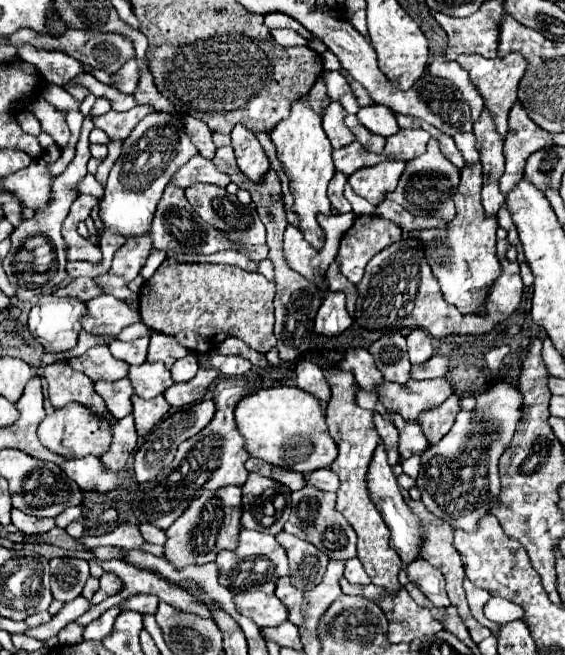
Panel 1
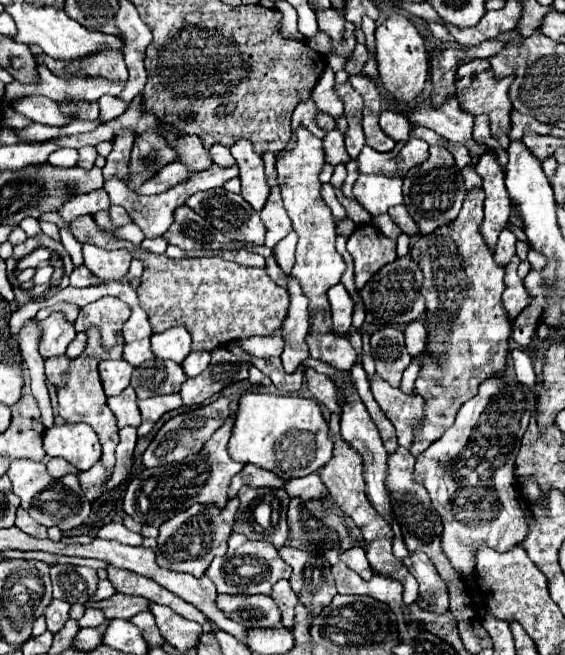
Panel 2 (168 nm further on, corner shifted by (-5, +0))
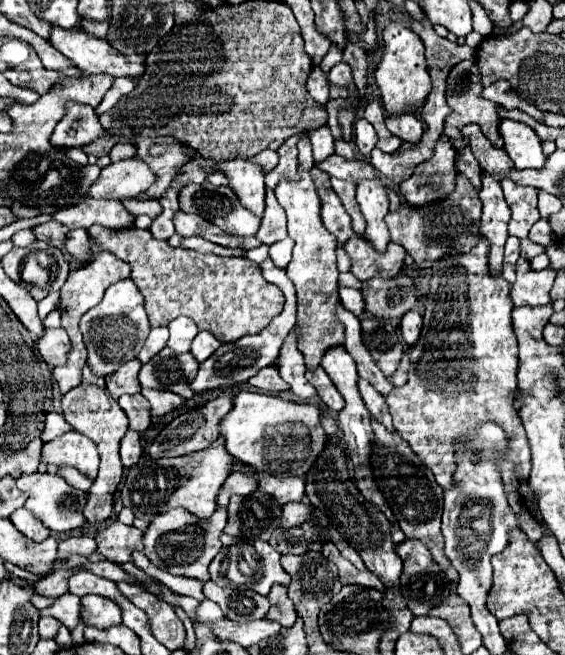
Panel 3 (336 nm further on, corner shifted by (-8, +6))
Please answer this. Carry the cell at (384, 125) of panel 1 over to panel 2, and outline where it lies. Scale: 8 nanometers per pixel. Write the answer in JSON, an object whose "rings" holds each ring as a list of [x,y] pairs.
{"rings":[[[381,111],[379,117],[379,125],[383,129],[385,135],[389,135],[393,141],[403,141],[405,137],[409,137],[409,119],[403,113],[397,111]]]}

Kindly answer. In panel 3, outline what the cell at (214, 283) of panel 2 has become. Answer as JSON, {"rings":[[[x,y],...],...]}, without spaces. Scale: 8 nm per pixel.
{"rings":[[[94,225],[90,227],[90,235],[104,251],[114,253],[130,265],[130,279],[146,299],[146,313],[152,327],[166,327],[178,315],[188,315],[200,331],[214,333],[222,343],[234,343],[244,335],[260,333],[284,307],[282,291],[264,281],[258,263],[246,257],[218,257],[174,249],[168,241],[154,239],[150,231],[136,227],[114,231]]]}

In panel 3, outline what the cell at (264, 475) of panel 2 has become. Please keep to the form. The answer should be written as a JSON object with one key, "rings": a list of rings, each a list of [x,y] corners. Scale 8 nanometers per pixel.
{"rings":[[[230,473],[228,479],[224,481],[224,485],[218,491],[216,497],[216,507],[226,507],[230,495],[250,495],[252,491],[256,491],[258,487],[258,475],[244,475],[244,473]]]}

